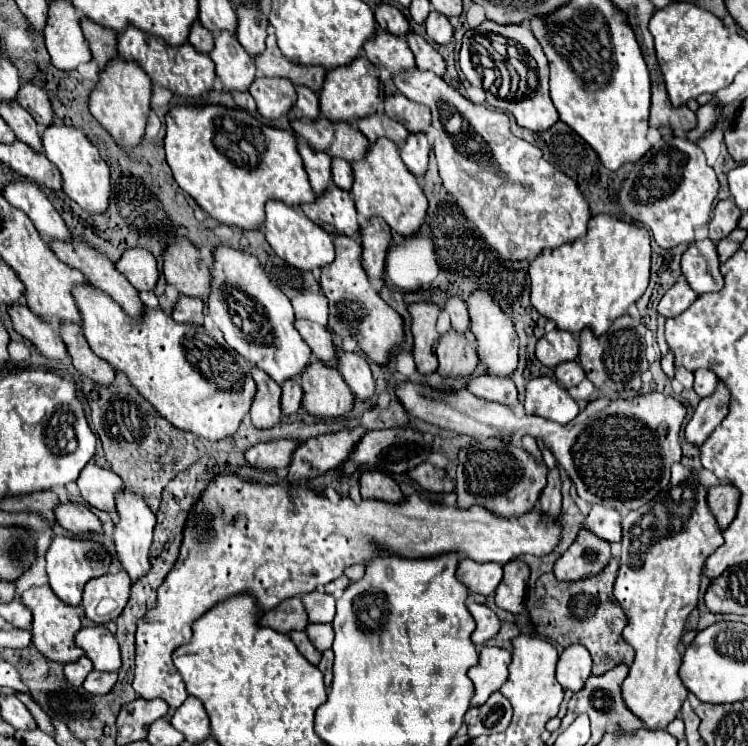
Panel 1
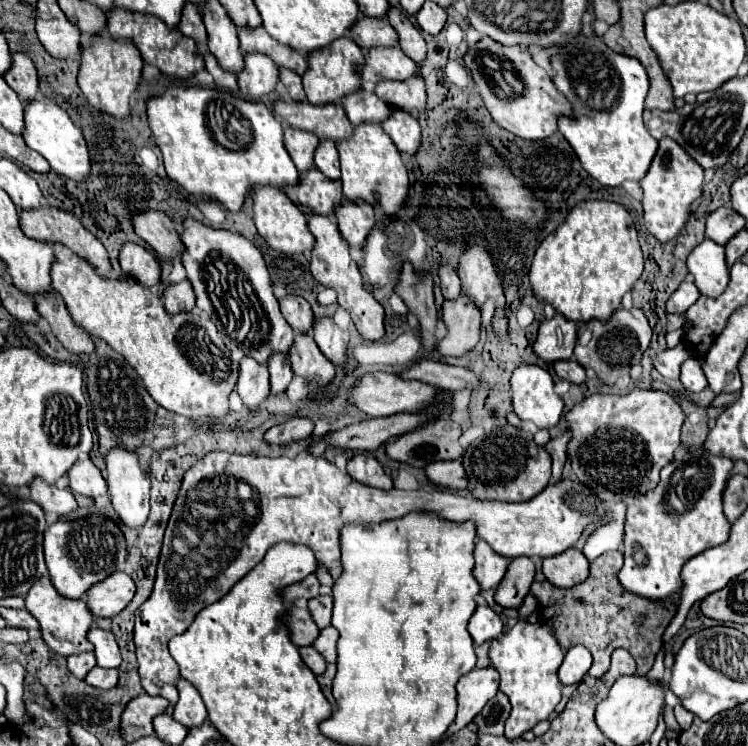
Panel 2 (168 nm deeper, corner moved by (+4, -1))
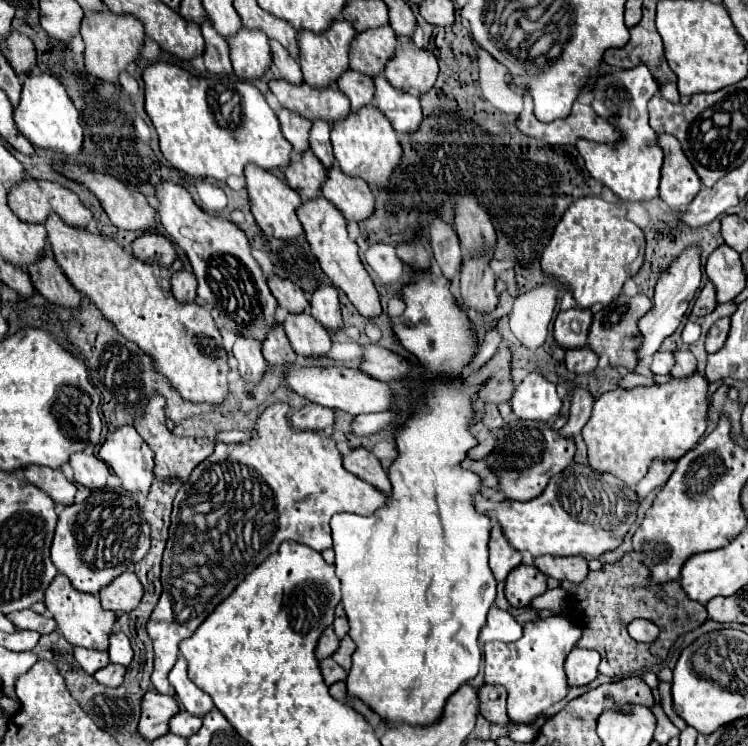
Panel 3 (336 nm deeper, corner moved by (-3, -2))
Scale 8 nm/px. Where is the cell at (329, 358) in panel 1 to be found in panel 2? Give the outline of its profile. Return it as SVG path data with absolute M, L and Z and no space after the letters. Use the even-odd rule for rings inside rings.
M289 294L279 300L279 306L281 306L285 320L289 322L289 326L293 330L309 332L313 328L313 312L311 312L311 306L307 304L305 298Z

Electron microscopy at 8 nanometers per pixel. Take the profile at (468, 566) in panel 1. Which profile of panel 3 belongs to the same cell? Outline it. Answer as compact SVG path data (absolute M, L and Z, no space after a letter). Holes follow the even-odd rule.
M492 523L488 547L490 547L490 569L494 573L494 579L498 583L502 583L502 581L506 581L508 573L522 563L522 555L510 547L510 543L504 539L498 523Z

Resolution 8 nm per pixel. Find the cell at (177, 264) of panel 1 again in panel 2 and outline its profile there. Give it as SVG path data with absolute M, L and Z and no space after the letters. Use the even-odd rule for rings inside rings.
M147 210L141 214L133 214L133 230L157 252L161 260L171 258L171 254L181 256L183 252L179 234L173 228L171 218L163 212Z

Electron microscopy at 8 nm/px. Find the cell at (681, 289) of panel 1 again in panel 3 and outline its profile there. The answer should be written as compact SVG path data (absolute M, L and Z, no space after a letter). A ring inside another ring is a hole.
M708 281L708 283L702 287L702 291L700 291L700 295L696 297L696 301L694 301L692 315L706 315L706 313L710 313L710 311L716 307L714 295L716 295L716 291L714 291L712 283Z

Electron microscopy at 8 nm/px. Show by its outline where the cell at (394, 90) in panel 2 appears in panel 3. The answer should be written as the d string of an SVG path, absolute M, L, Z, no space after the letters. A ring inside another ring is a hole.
M400 39L400 55L388 63L384 69L384 77L388 83L404 93L422 95L430 91L438 77L438 63L436 57L426 51L418 49L410 39Z

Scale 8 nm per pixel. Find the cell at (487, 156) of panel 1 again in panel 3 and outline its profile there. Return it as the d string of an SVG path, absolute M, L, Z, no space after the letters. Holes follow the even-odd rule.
M390 25L358 33L356 43L352 43L352 71L360 71L368 77L380 75L386 63L394 57L396 47L398 37Z

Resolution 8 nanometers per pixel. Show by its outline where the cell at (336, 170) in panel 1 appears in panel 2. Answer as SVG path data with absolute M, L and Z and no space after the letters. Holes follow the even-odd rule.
M329 138L319 140L317 154L313 156L313 162L327 178L333 178L333 180L339 178L339 154L337 154L333 140L329 140Z

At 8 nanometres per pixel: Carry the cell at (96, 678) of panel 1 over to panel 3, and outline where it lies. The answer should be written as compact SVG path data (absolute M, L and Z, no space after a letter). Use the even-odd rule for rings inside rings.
M110 663L108 667L96 671L94 679L96 679L98 683L106 685L106 687L118 687L118 685L122 685L122 681L124 681L124 673L126 673L126 667L122 667L122 665L112 665L112 663Z

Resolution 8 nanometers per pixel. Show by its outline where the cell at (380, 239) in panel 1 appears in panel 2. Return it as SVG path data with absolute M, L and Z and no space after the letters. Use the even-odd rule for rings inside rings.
M343 198L341 206L337 206L335 216L343 238L351 246L363 248L369 230L377 222L373 206L369 206L369 202L349 202L347 198Z

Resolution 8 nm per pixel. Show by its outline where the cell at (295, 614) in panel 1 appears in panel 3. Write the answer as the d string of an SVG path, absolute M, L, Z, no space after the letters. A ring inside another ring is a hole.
M326 627L324 633L322 633L320 639L318 639L318 645L316 645L316 657L318 657L318 659L330 657L332 651L336 651L336 645L338 645L338 637L334 635L334 629L332 629L332 627Z

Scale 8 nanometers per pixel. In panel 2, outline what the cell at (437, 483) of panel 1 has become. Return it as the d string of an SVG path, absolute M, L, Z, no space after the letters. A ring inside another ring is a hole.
M461 460L431 462L425 468L425 472L427 472L429 480L433 480L435 484L443 484L443 486L449 486L449 488L455 488L455 490L463 490L469 484Z

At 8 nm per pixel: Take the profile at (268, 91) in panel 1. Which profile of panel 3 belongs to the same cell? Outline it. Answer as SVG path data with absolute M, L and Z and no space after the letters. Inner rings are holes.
M242 31L226 39L230 45L232 67L238 79L260 79L272 65L272 51L268 37L262 31Z

